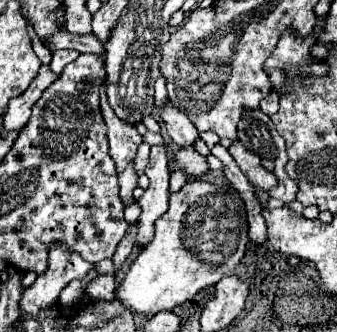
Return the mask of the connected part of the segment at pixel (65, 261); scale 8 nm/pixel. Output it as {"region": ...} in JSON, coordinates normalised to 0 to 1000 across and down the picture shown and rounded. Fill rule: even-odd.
{"region":[[[187,741],[151,753],[139,819],[116,825],[110,843],[68,873],[56,904],[62,946],[110,952],[122,934],[151,928],[175,904],[175,880],[223,837],[252,837],[282,795],[252,789],[234,765],[199,765]]]}

